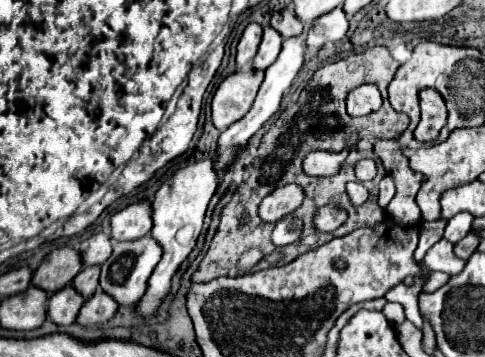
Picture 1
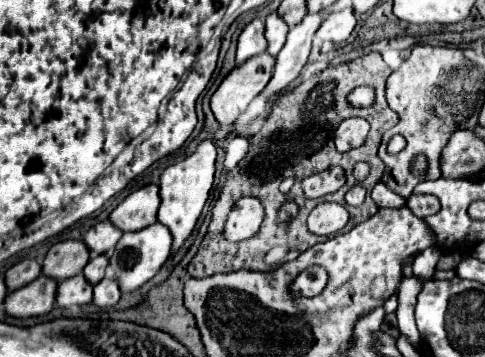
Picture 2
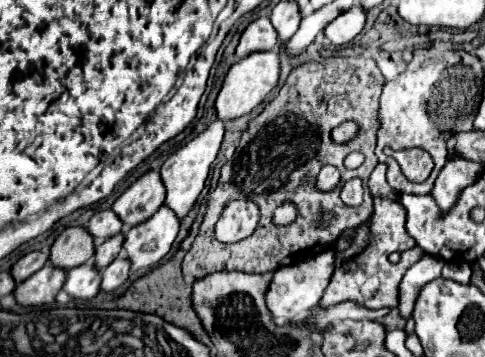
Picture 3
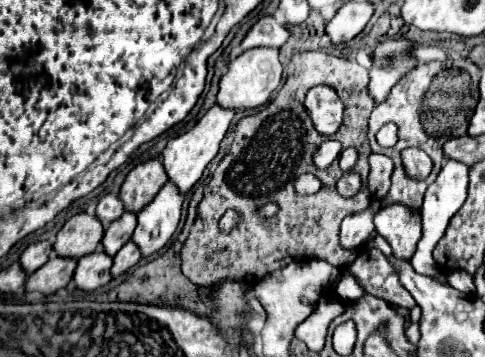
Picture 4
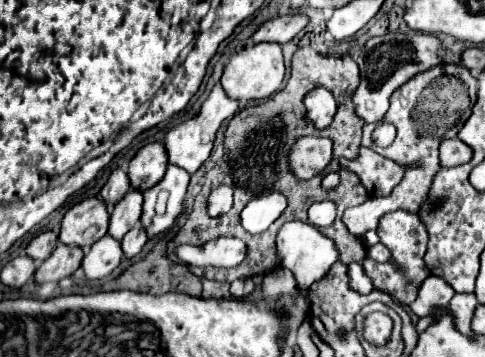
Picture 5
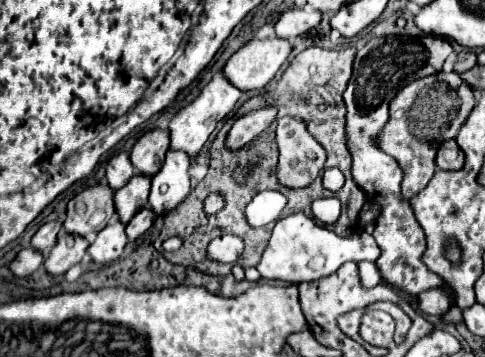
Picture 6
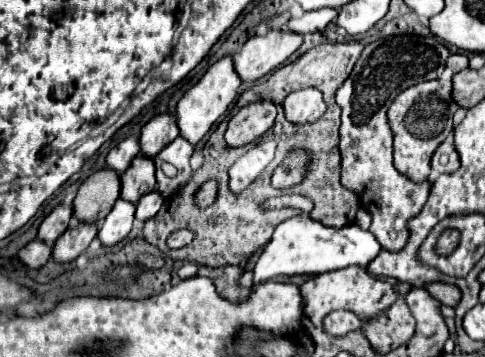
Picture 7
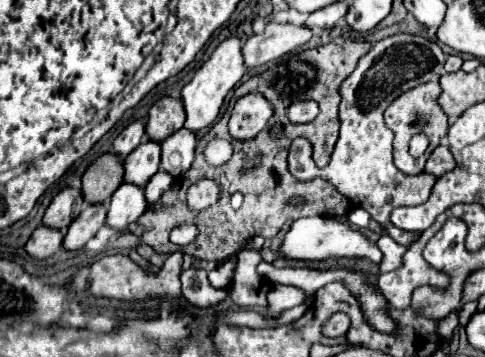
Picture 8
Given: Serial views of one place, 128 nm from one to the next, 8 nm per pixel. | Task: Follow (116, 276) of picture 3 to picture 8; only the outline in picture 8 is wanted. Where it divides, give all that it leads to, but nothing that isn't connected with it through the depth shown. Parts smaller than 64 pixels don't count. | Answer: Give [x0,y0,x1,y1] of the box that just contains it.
[144,170,174,204]

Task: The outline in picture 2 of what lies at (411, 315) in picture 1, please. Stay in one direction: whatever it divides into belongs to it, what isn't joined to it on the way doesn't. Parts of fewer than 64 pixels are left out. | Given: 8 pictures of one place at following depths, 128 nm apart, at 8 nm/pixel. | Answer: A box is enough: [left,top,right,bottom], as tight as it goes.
[412,246,440,280]

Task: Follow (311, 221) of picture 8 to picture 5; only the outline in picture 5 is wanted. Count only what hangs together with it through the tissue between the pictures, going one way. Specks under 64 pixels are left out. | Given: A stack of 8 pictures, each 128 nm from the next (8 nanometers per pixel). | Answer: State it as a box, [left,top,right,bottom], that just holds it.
[276,220,390,292]

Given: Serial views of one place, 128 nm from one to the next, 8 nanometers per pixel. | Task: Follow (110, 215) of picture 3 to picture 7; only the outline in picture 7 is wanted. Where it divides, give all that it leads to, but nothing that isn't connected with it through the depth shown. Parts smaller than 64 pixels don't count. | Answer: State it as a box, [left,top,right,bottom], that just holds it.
[106,136,140,174]

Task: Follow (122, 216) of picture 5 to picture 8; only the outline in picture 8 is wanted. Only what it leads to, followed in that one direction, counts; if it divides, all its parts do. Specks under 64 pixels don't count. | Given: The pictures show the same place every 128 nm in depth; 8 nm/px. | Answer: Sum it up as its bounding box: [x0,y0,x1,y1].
[124,140,160,186]

